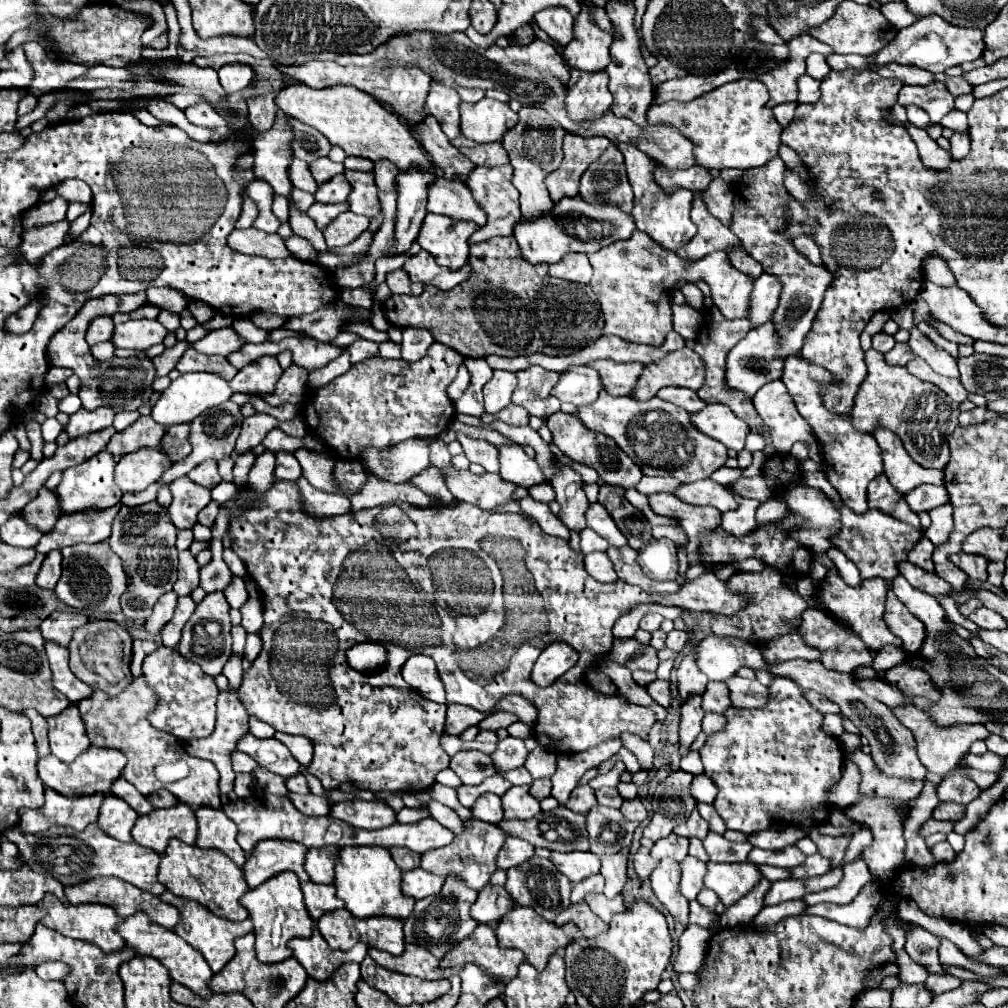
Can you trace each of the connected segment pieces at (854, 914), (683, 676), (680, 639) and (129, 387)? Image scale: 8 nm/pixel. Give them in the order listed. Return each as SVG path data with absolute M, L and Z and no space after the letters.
M869 882L849 904L815 904L815 906L807 906L807 914L825 916L829 920L863 930L869 924L871 916L875 914L881 898L883 898L881 888L875 882Z
M691 650L677 668L677 688L681 700L685 702L691 694L703 694L707 682L707 676L703 676L703 672L699 672L699 666L695 664L695 650Z
M671 630L669 634L667 634L667 648L671 648L671 650L675 650L675 652L681 652L683 650L683 646L687 644L687 640L689 640L689 636L687 636L687 632L681 632L681 630Z
M145 292L137 294L119 294L119 296L103 296L95 300L87 300L87 304L77 312L69 324L63 326L51 339L47 347L49 361L52 366L71 368L81 378L79 398L85 410L97 410L99 406L113 408L115 412L137 410L143 404L143 396L151 390L153 384L153 364L151 360L113 360L113 362L95 362L91 356L90 346L85 340L89 322L97 316L113 316L115 312L133 312L147 304Z

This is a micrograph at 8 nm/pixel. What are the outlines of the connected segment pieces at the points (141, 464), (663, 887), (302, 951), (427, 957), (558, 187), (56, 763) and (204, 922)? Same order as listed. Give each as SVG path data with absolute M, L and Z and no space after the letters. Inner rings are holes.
M141 448L123 456L115 466L115 482L123 492L141 492L161 478L173 462L159 448Z
M663 858L651 874L651 888L657 900L669 910L675 918L675 928L685 930L689 926L689 902L679 892L679 862Z
M315 928L311 938L295 938L287 946L293 950L293 958L299 960L299 964L305 968L305 972L317 982L329 980L331 974L341 964L361 962L367 954L367 946L361 944L361 942L347 952L331 950L317 928Z
M407 944L405 952L401 956L391 956L391 954L375 950L375 948L369 950L369 956L383 968L399 972L399 974L409 974L409 976L429 978L429 980L441 978L439 960L431 952L427 952L425 948L421 948L417 944Z
M565 134L563 152L565 158L561 166L551 172L545 180L549 196L553 202L557 202L563 196L575 196L579 190L579 178L589 168L591 162L595 162L605 148L611 144L611 140L603 136L577 136L577 134Z
M89 746L87 752L83 752L79 758L75 758L71 764L65 764L61 760L57 760L55 756L47 756L47 758L39 758L37 762L37 772L39 778L43 780L45 786L53 788L55 792L63 794L63 796L71 796L71 798L79 798L79 796L91 796L97 792L111 792L111 784L121 778L121 772L127 764L127 758L123 756L123 752L113 750L113 748L97 748L97 746Z
M163 892L159 898L165 900L167 904L173 904L175 908L179 908L181 920L179 920L179 924L173 930L187 944L191 944L193 948L197 948L203 954L203 958L207 960L207 964L211 966L213 972L219 972L235 956L235 938L239 938L239 936L243 936L247 932L253 932L251 918L247 918L243 922L231 922L231 920L225 920L225 918L219 918L219 916L213 916L211 910L207 910L203 904L199 904L195 900L189 900L189 898L175 896L171 892Z

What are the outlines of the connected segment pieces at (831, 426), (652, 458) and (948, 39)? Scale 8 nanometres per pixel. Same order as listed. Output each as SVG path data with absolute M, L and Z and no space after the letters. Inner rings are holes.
M797 352L795 356L787 356L781 380L787 386L787 392L791 394L799 414L813 428L813 432L821 444L823 474L827 476L831 486L839 492L839 498L843 500L843 504L849 506L853 512L863 514L867 510L867 484L875 476L883 474L883 458L881 458L881 448L879 448L877 440L871 434L859 432L857 428L853 428L849 414L835 414L825 408L821 388L837 382L835 376L831 372L827 372L827 368L803 360L803 356Z
M601 390L593 404L587 404L577 412L581 422L597 432L611 436L619 448L639 464L645 476L673 476L679 482L695 482L709 478L717 468L727 462L727 448L709 436L703 436L695 426L691 426L691 414L675 404L667 410L645 408L641 400L617 398L607 390ZM673 434L673 436L671 436Z
M925 16L925 18L915 20L915 24L899 30L895 40L891 40L891 44L881 48L881 52L877 52L875 56L831 54L831 56L827 56L827 64L835 72L843 72L843 70L863 72L863 70L871 70L873 66L881 68L881 66L885 66L889 62L897 62L897 64L917 66L917 68L923 68L923 70L929 70L929 72L937 74L937 72L945 72L951 66L959 66L963 62L977 60L981 56L981 52L983 52L983 46L985 44L983 44L983 32L981 30L951 26L939 16Z

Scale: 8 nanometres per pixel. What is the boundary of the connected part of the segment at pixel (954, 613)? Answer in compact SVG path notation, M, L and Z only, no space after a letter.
M945 596L945 598L939 598L939 602L941 602L941 606L945 608L949 622L953 622L953 624L957 624L957 626L967 628L967 630L969 630L973 636L979 636L979 628L977 628L977 626L975 626L975 624L973 624L969 618L965 618L965 616L961 616L961 614L959 614L957 604L955 604L955 600L953 600L953 598Z

